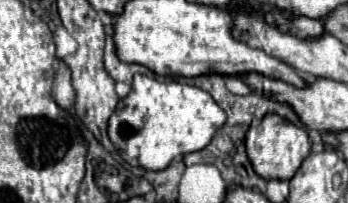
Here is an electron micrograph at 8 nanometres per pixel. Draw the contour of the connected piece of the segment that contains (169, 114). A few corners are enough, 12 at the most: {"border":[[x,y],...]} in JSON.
{"border":[[136,74],[108,136],[130,166],[162,170],[208,146],[208,92]]}

